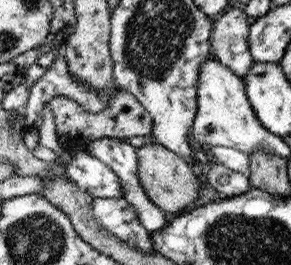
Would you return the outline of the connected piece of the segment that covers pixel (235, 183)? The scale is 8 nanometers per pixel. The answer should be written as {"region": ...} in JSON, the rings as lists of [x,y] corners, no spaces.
{"region":[[[210,164],[203,179],[204,185],[226,195],[239,196],[252,188],[246,174],[232,171],[220,164]]]}

